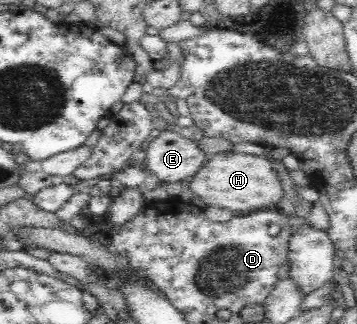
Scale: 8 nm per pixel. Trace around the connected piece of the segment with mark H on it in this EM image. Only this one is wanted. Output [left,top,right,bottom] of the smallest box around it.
[188,151,283,211]

